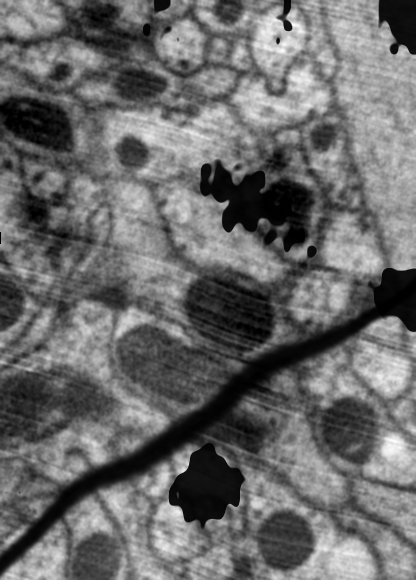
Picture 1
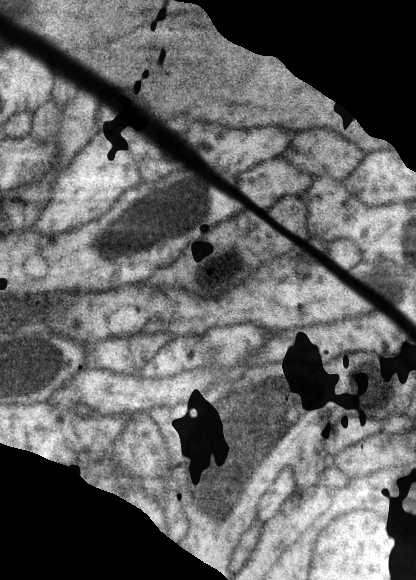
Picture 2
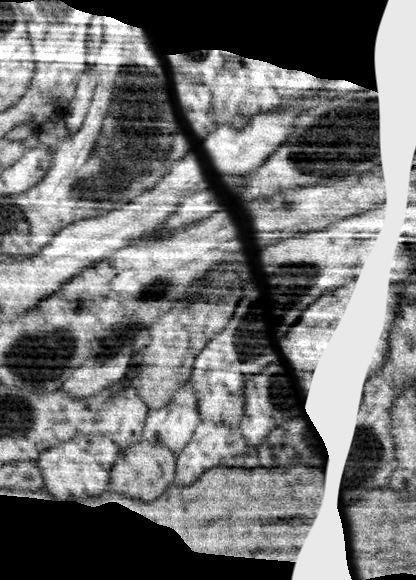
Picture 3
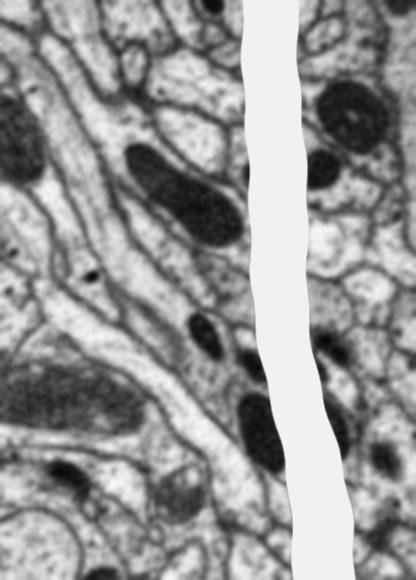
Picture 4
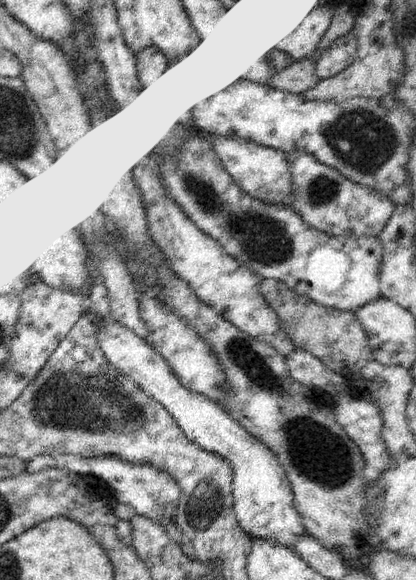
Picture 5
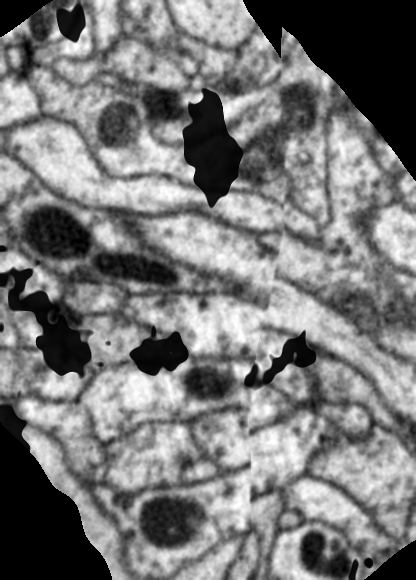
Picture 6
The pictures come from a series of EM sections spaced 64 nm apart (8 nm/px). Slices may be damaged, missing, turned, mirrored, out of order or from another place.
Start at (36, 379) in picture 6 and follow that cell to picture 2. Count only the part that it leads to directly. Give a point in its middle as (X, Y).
(263, 184)

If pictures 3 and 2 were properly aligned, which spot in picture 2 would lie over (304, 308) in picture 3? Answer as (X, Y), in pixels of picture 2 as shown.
(105, 207)

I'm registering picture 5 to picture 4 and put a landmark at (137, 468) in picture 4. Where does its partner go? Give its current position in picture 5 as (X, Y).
(163, 483)

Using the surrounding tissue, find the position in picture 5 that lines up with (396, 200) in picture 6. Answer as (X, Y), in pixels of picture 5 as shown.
(30, 275)

